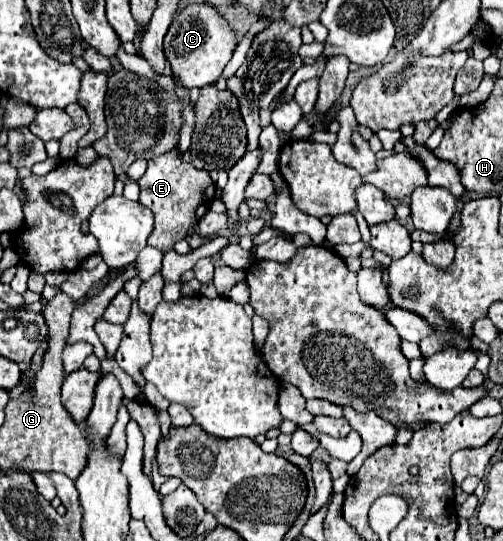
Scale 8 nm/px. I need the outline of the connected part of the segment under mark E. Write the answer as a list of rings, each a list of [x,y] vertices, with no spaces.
[[[175,146],[173,150],[161,156],[153,156],[149,160],[147,172],[137,182],[141,186],[139,202],[155,214],[155,228],[147,240],[147,246],[153,246],[161,250],[163,254],[173,250],[175,242],[185,240],[189,234],[189,228],[199,224],[199,220],[207,214],[217,190],[215,182],[211,180],[207,172],[197,170],[193,164],[183,160],[179,146]]]

